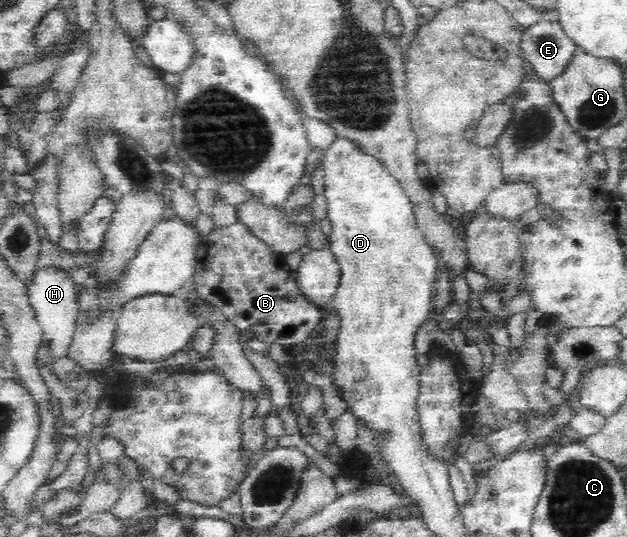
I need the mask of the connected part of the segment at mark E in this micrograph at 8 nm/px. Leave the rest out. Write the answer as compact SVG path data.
M541 20L524 28L520 48L528 69L547 82L561 75L567 69L567 65L571 63L578 49L575 43L567 37L560 22L549 20Z

